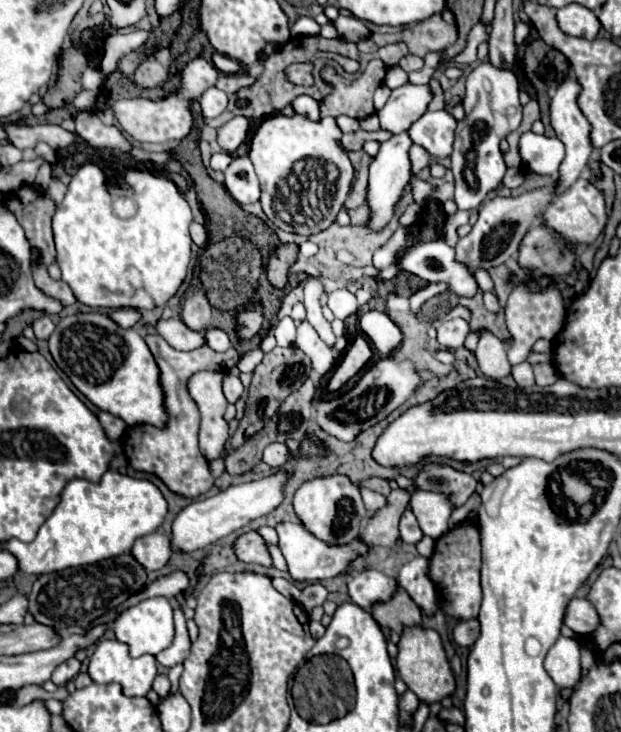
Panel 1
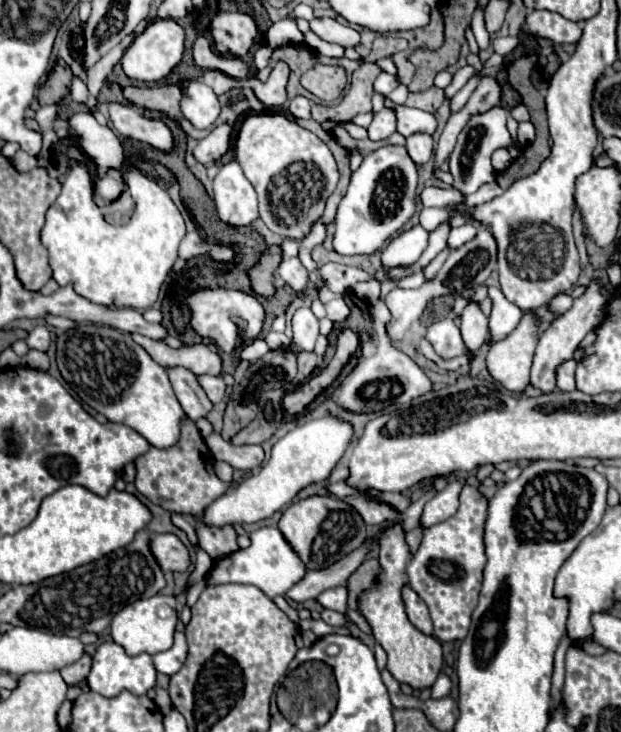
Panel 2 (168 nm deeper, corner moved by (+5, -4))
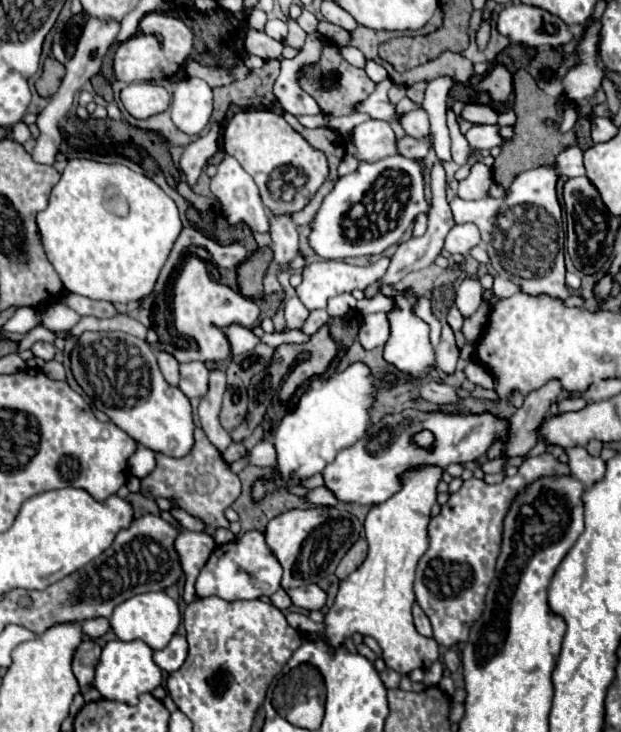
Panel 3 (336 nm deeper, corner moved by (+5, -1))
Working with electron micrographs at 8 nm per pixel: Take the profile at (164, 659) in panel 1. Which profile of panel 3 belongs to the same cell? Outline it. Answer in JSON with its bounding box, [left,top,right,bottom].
[153,635,187,673]

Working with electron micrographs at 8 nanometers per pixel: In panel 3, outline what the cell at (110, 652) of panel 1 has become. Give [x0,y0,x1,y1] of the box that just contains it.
[95,641,161,705]

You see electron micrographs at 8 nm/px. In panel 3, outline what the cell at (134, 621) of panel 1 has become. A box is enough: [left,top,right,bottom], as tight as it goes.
[111,591,181,651]

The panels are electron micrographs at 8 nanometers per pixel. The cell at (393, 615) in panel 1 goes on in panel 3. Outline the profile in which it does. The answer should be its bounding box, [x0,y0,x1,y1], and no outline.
[335,537,367,581]

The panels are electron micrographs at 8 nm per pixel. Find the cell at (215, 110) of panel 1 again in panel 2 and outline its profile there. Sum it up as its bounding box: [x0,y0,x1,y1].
[179,80,221,130]

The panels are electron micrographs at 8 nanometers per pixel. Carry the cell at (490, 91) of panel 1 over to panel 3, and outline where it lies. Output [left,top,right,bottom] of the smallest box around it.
[465,125,505,151]

